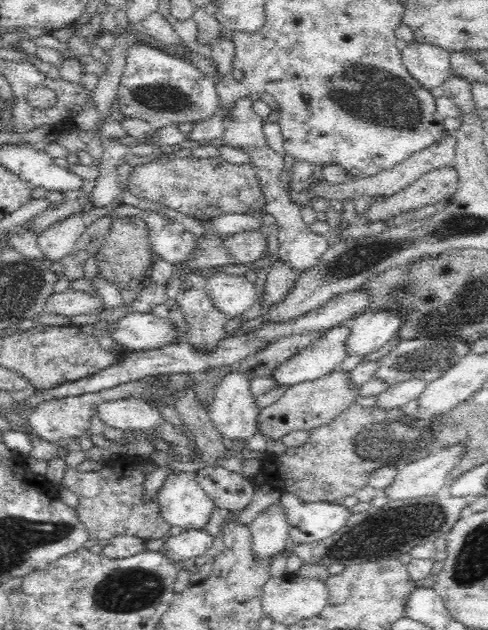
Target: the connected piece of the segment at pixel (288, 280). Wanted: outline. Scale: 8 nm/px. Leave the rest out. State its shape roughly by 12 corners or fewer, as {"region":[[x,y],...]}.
{"region":[[276,261],[263,290],[267,303],[282,303],[299,274]]}

